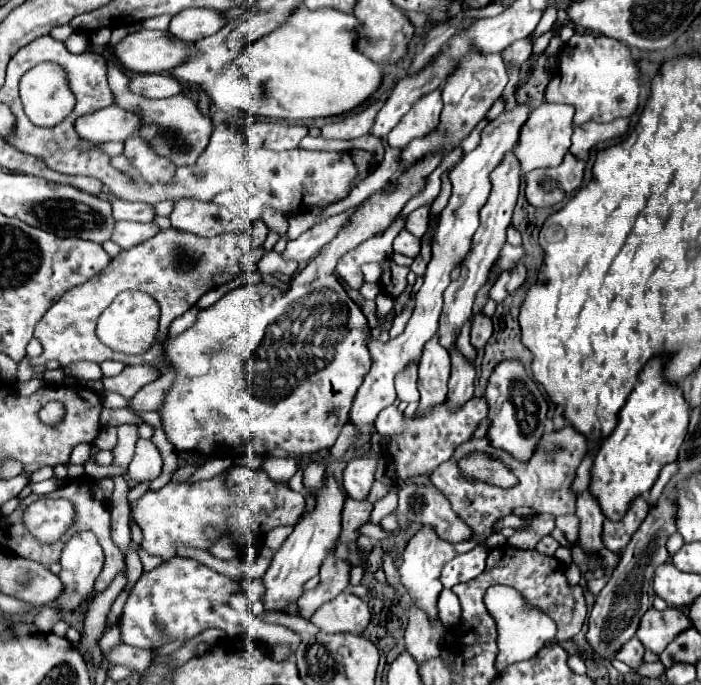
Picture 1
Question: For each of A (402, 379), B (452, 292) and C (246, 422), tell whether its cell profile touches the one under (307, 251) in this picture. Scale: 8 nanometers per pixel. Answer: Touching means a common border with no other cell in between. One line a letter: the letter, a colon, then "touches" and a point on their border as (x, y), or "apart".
A: apart
B: apart
C: touches (331, 240)

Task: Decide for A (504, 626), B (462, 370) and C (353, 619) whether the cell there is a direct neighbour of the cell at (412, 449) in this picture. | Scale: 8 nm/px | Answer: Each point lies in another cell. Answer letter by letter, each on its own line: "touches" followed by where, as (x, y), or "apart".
A: apart
B: touches (461, 404)
C: apart

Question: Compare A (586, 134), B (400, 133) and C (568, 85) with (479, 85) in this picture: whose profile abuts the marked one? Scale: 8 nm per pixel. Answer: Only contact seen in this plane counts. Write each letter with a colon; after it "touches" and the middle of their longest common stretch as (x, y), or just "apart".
A: apart
B: touches (438, 125)
C: apart

